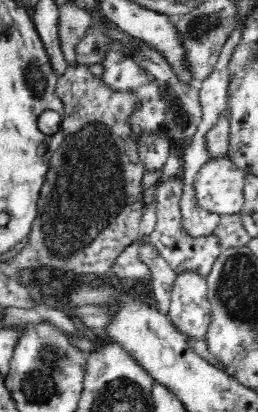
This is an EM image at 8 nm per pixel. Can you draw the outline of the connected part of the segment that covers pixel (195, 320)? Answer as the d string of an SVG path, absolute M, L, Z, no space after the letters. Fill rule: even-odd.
M194 272L177 276L167 316L188 339L205 341L212 324L212 309L208 299L207 282Z

